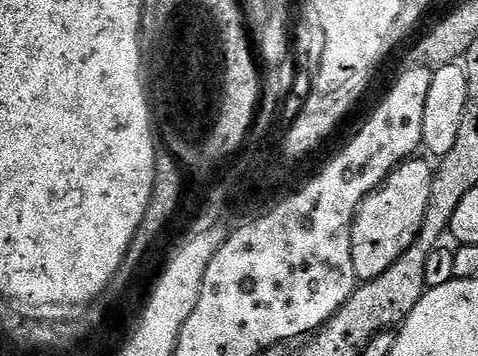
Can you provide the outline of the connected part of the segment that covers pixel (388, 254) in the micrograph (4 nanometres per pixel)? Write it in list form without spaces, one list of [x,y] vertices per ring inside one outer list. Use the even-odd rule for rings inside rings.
[[[413,157],[399,163],[396,168],[386,177],[386,181],[374,193],[367,195],[360,203],[360,208],[356,210],[356,220],[352,223],[352,256],[354,257],[354,273],[357,280],[370,281],[374,277],[382,277],[382,273],[386,273],[386,269],[390,269],[390,265],[394,265],[394,261],[398,261],[398,257],[402,257],[402,253],[406,253],[406,249],[410,249],[410,245],[414,245],[414,241],[419,237],[422,229],[422,221],[426,217],[426,209],[430,205],[430,185],[432,184],[433,164],[428,164],[427,158]]]

